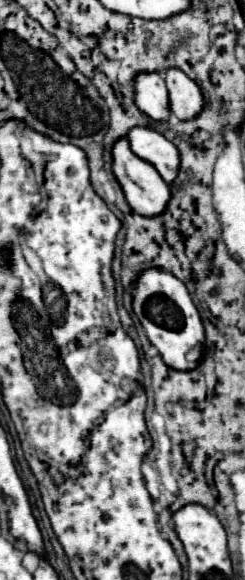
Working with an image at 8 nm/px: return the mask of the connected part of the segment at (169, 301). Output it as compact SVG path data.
M150 268L146 272L142 272L142 276L138 278L138 288L136 288L136 294L134 294L134 312L136 316L140 318L144 330L146 330L146 336L148 340L152 342L152 346L160 352L162 360L174 368L174 370L194 370L198 368L202 356L198 356L202 350L204 350L204 326L202 326L202 320L198 316L198 308L196 304L190 300L190 292L188 288L184 286L182 280L178 280L174 274L168 274L168 272L162 272L158 268Z

